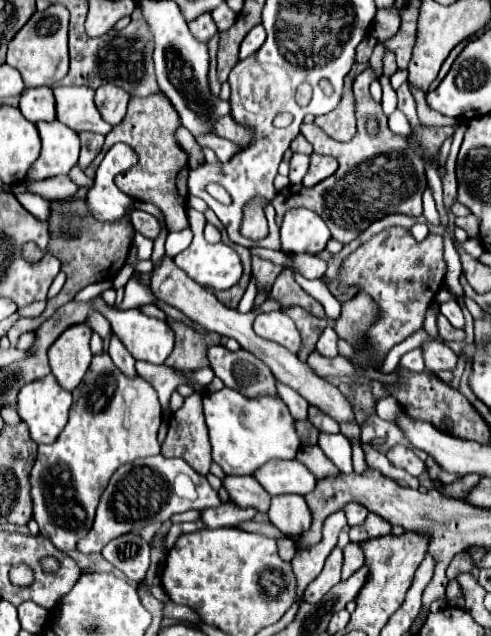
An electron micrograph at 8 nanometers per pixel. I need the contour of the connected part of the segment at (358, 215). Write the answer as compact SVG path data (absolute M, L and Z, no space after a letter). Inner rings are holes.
M367 65L365 71L353 83L353 91L355 91L355 99L357 99L357 111L355 111L357 113L357 133L351 139L351 143L339 143L339 141L331 139L315 123L301 123L301 133L313 145L313 151L321 153L321 155L335 157L339 161L339 169L329 179L323 179L315 187L290 184L289 186L301 186L301 189L285 195L284 199L283 193L278 193L272 201L272 205L276 211L276 222L279 227L289 209L307 207L307 209L315 211L317 215L321 215L321 219L325 219L333 239L337 239L341 243L349 243L363 229L367 229L373 221L377 221L389 213L405 213L405 215L413 215L413 217L421 215L421 195L427 185L427 179L425 179L425 169L423 169L423 161L421 161L419 153L423 151L435 161L439 145L447 137L453 135L453 127L419 127L417 131L413 131L411 139L391 135L391 131L387 127L387 117L381 111L381 103L377 103L369 93L369 85L375 79L377 79L375 69L371 65ZM369 117L377 119L379 129L375 135L369 135L369 131L367 131ZM377 155L385 155L385 161L371 161Z

